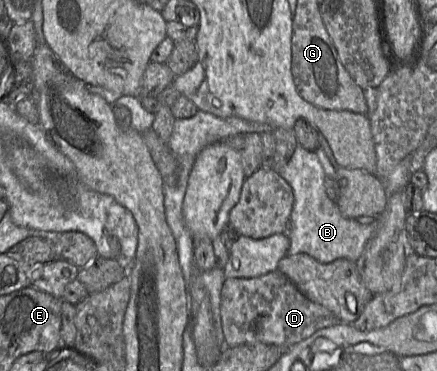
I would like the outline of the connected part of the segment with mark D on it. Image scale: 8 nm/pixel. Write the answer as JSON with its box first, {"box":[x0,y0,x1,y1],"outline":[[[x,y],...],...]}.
{"box":[220,271,341,348],"outline":[[[280,271],[254,278],[226,278],[220,314],[225,346],[264,343],[289,348],[319,329],[341,323],[327,308],[309,300]]]}

